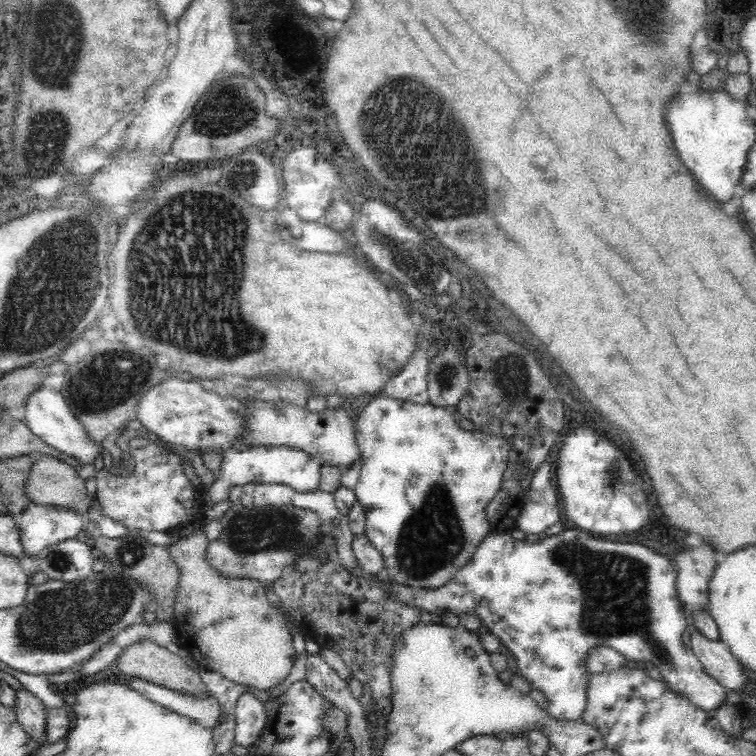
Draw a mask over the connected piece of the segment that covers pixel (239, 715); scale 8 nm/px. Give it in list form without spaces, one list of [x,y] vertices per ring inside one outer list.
[[[250,692],[240,694],[235,711],[235,737],[233,742],[242,748],[253,748],[260,745],[264,734],[265,722],[268,720],[264,703]]]

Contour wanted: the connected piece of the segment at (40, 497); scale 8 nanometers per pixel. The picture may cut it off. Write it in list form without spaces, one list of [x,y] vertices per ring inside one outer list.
[[[37,453],[25,480],[25,493],[32,503],[74,511],[76,515],[86,516],[90,502],[94,499],[88,494],[85,480],[78,476],[78,469],[46,453]]]

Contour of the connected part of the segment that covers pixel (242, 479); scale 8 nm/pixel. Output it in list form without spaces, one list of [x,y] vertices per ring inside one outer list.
[[[258,445],[238,451],[227,450],[219,466],[219,477],[211,485],[202,488],[202,502],[205,508],[213,507],[221,500],[228,499],[227,492],[231,486],[244,486],[250,483],[285,484],[298,493],[314,493],[320,484],[322,464],[318,458],[312,458],[306,452],[286,446]]]

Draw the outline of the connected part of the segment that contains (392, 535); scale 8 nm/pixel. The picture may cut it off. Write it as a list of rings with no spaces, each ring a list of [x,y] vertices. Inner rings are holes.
[[[386,395],[375,396],[362,406],[355,433],[361,460],[354,491],[364,509],[365,535],[383,557],[384,578],[422,590],[445,586],[470,562],[479,544],[488,537],[485,508],[500,490],[510,442],[494,434],[462,429],[449,408],[414,404]]]

